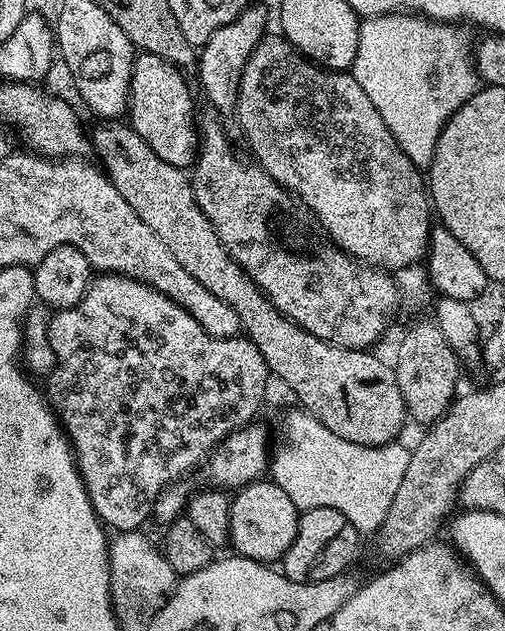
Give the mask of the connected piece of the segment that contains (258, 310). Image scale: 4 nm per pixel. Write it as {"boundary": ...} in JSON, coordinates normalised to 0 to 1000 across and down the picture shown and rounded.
{"boundary":[[[216,189],[194,197],[200,200],[180,211],[180,236],[186,244],[192,241],[190,254],[198,266],[228,296],[228,303],[236,303],[236,309],[244,309],[244,315],[259,322],[267,341],[275,341],[275,347],[283,347],[283,353],[291,353],[291,360],[299,360],[299,366],[315,372],[323,391],[331,391],[331,398],[347,404],[347,412],[360,420],[362,429],[374,431],[384,442],[394,442],[394,448],[402,448],[402,455],[410,455],[410,461],[418,461],[426,474],[442,474],[442,480],[450,480],[450,487],[457,487],[457,493],[473,499],[483,532],[501,540],[505,550],[513,550],[529,582],[545,593],[547,602],[550,597],[598,635],[590,637],[604,653],[632,664],[640,677],[650,677],[655,683],[663,683],[663,689],[673,689],[695,702],[727,708],[780,704],[792,694],[786,691],[792,689],[802,667],[806,669],[806,650],[798,639],[798,626],[790,620],[780,580],[772,574],[768,578],[766,574],[752,572],[739,556],[681,553],[648,544],[552,494],[529,475],[509,450],[485,434],[481,423],[465,417],[450,391],[442,391],[426,360],[418,360],[410,341],[402,341],[394,322],[386,322],[376,276],[339,258],[323,258],[323,252],[315,252],[315,246],[307,246],[307,239],[299,239],[291,227],[283,227],[283,220],[263,206],[261,198],[253,195],[238,198],[240,195],[232,189]]]}

